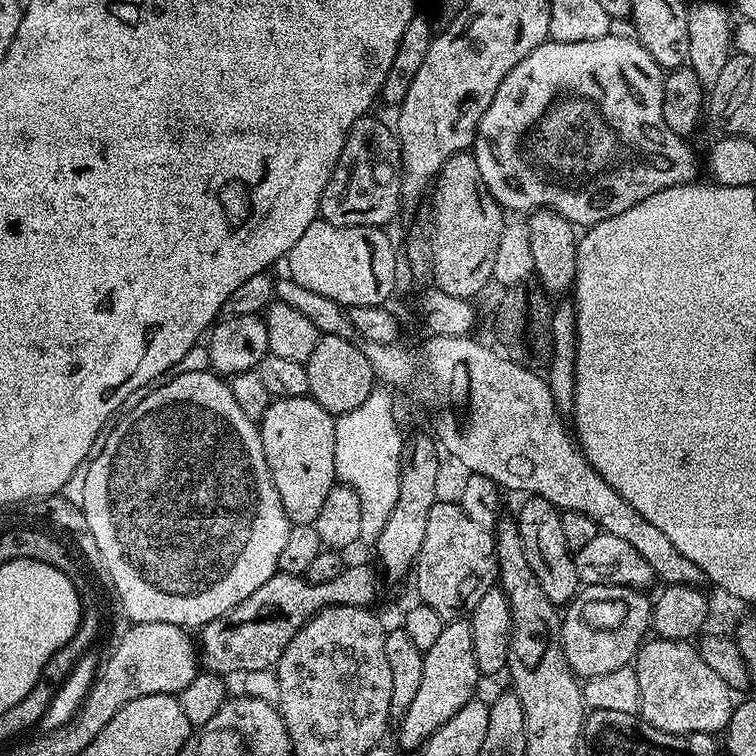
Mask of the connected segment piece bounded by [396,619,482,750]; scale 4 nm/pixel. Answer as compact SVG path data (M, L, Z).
M467 619L447 621L442 635L434 641L434 646L430 646L430 650L424 652L422 682L419 683L418 691L415 692L410 706L404 711L404 715L399 717L400 729L396 732L397 738L400 739L399 747L401 749L403 749L402 747L423 749L430 734L434 734L434 730L438 730L438 726L450 722L450 718L454 718L454 714L458 714L458 710L462 710L462 706L466 706L466 702L470 702L477 695L476 683L481 683L481 680L478 662L474 658L474 634L471 623Z

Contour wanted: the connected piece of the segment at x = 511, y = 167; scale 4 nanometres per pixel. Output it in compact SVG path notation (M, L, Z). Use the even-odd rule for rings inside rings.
M616 35L594 38L594 42L558 42L549 38L530 54L526 54L526 58L522 58L522 62L518 62L518 66L514 66L514 70L510 70L506 78L502 78L502 86L498 86L494 102L490 102L490 106L486 106L486 114L482 114L474 145L478 174L482 174L482 182L501 208L512 214L531 214L537 208L549 208L562 214L562 218L569 220L573 226L587 230L606 218L614 218L614 214L622 214L622 210L630 210L630 206L650 198L650 194L658 194L662 188L687 184L695 177L692 175L696 172L696 160L688 149L689 141L661 124L662 69L654 62L654 58L650 58L650 54L640 45L639 40L631 35Z

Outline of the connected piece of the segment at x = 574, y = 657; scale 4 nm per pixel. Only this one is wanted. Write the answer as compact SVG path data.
M589 584L581 587L575 598L569 601L561 617L561 639L567 662L575 675L582 680L597 677L598 674L610 673L612 670L627 667L639 651L645 639L645 632L651 627L651 597L645 591L616 587L613 584Z

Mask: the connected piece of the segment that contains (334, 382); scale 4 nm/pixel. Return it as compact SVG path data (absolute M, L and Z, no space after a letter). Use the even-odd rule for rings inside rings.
M321 335L318 346L314 346L314 354L310 354L304 369L308 379L308 395L333 418L350 410L358 410L358 406L370 398L378 384L370 366L370 358L366 358L363 347L355 339L347 340L341 336Z

